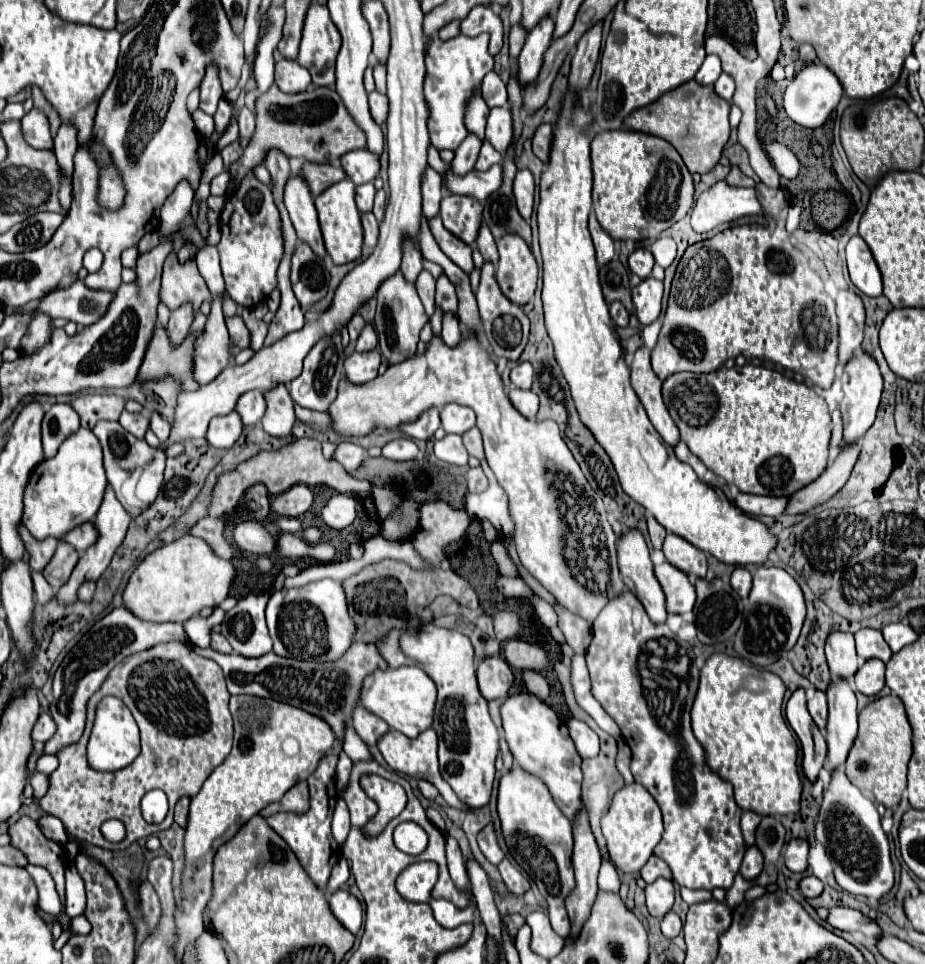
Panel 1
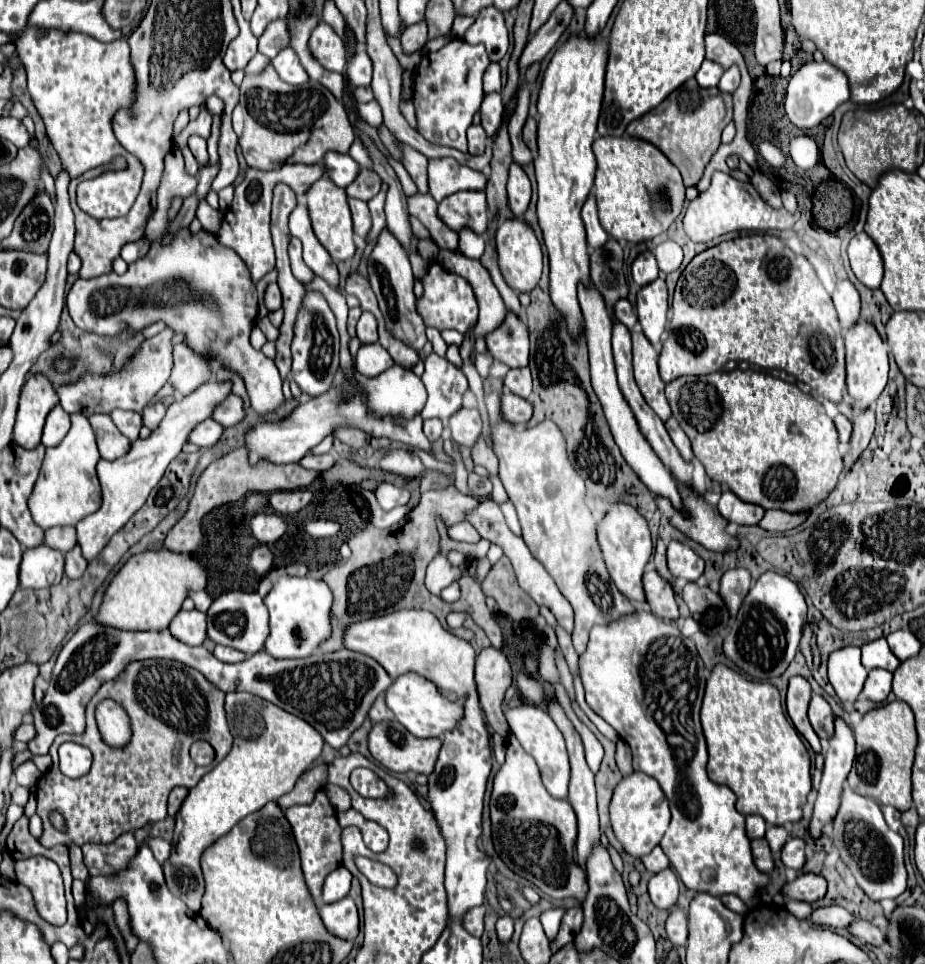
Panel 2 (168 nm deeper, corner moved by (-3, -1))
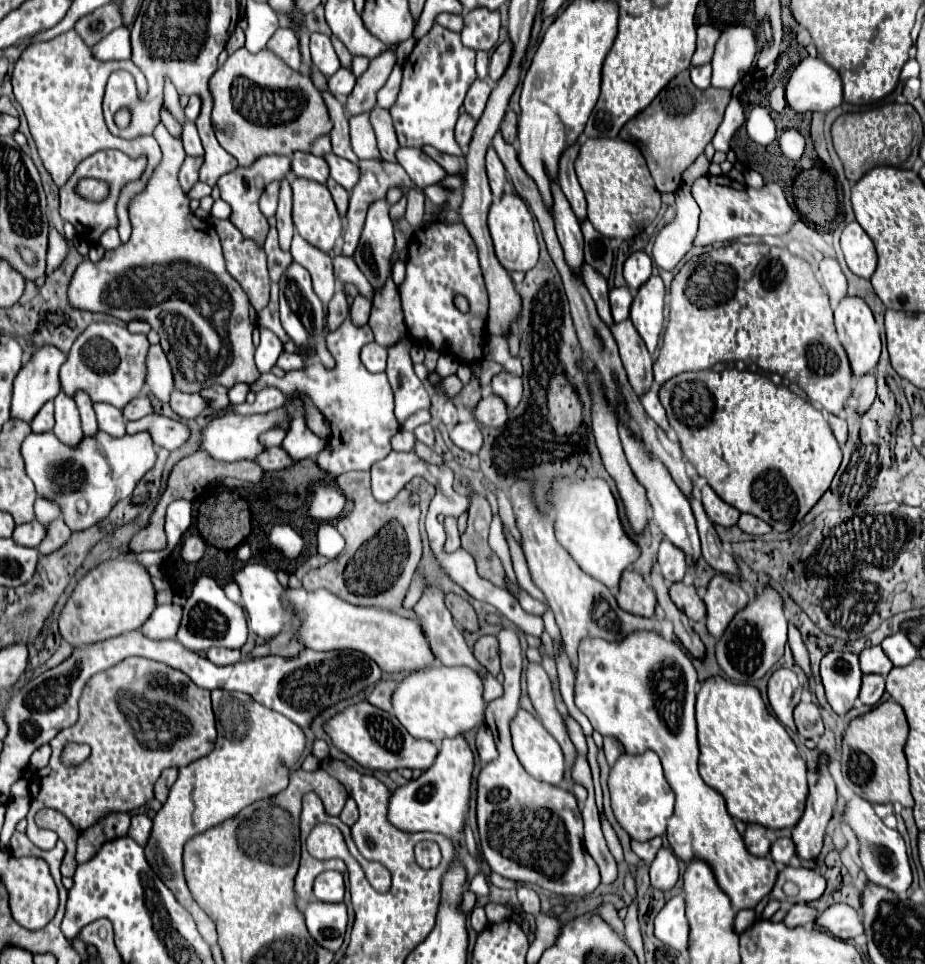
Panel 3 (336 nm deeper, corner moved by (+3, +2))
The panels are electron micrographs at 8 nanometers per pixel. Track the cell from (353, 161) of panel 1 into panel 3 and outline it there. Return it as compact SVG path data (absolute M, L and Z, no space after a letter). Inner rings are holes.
M293 152L291 154L291 172L297 178L315 180L321 184L325 184L327 176L329 176L329 168L327 168L325 160L321 160L319 156L313 156L309 152Z

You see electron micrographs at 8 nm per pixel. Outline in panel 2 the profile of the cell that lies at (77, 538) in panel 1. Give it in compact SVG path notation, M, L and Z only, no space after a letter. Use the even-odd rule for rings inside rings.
M53 527L45 531L45 545L57 551L71 551L77 545L75 527Z

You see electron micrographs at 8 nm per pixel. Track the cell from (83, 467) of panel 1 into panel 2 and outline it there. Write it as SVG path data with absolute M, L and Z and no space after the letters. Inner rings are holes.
M71 415L71 423L65 439L57 447L45 451L41 473L29 499L31 517L43 531L57 525L75 525L79 519L95 513L101 503L101 485L95 469L101 455L95 443L95 433L85 415Z

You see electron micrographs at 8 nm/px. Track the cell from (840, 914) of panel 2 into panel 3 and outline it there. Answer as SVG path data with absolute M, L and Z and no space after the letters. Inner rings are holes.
M793 904L787 912L787 916L783 918L785 926L789 928L797 928L797 926L813 926L815 918L817 918L817 910L807 906L807 904Z

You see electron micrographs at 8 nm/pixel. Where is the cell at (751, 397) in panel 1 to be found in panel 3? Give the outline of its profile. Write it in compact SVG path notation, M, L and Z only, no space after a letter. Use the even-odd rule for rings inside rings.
M725 368L723 372L685 372L667 380L659 390L671 428L677 432L683 456L695 466L715 494L741 514L753 514L775 532L787 532L827 492L841 464L841 448L829 428L829 413L788 386L775 384L755 372Z

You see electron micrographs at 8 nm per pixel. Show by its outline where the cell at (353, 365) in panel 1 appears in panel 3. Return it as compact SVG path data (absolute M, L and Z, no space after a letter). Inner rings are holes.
M377 342L365 344L361 350L361 362L365 364L365 368L369 372L383 372L385 362L387 362L387 350L383 346L379 346Z

